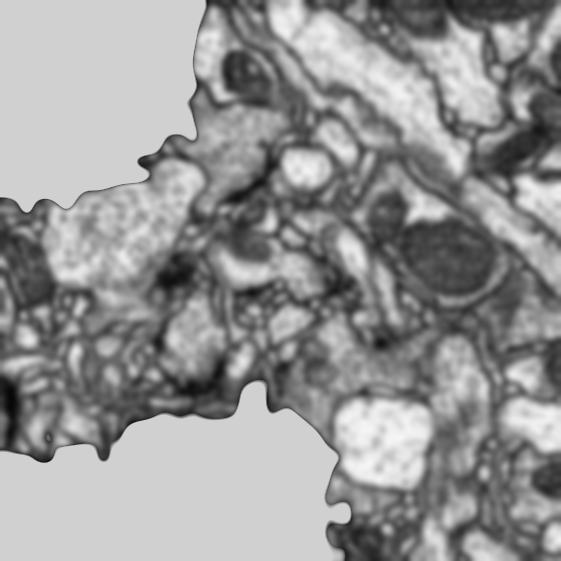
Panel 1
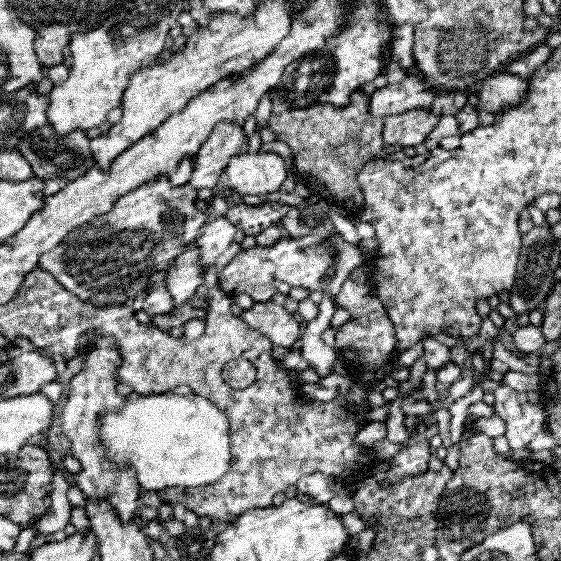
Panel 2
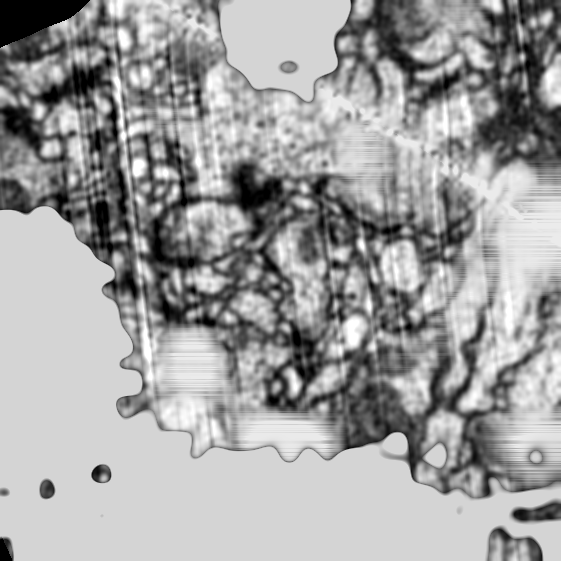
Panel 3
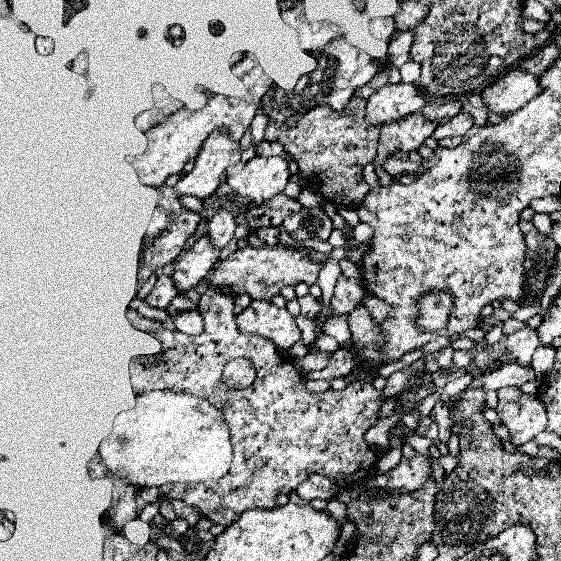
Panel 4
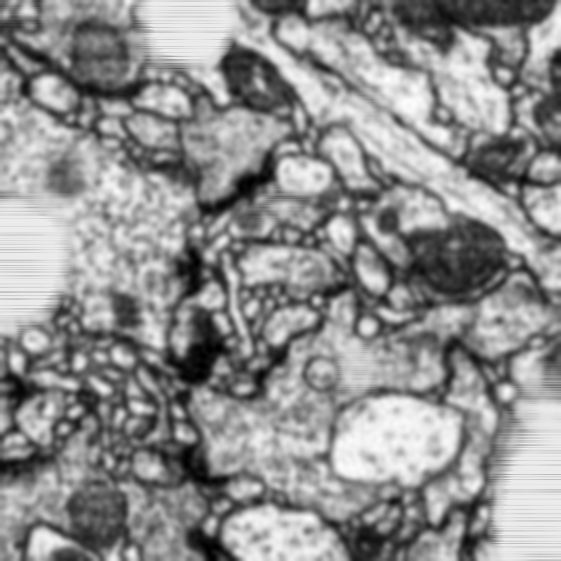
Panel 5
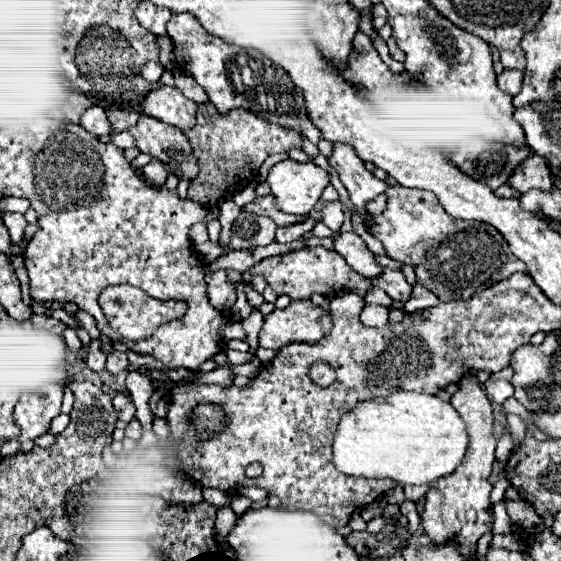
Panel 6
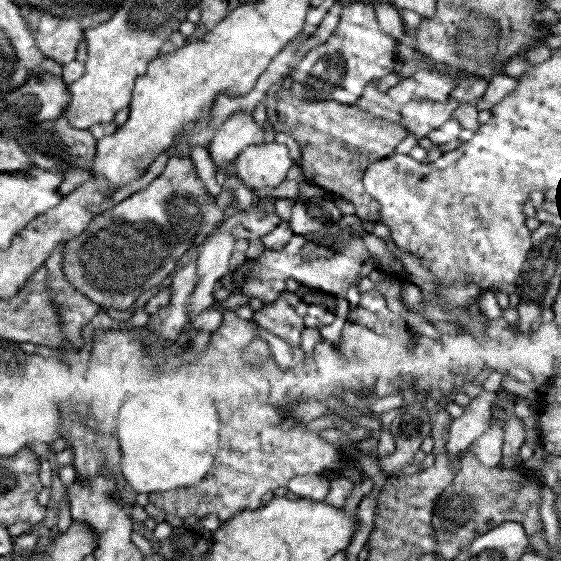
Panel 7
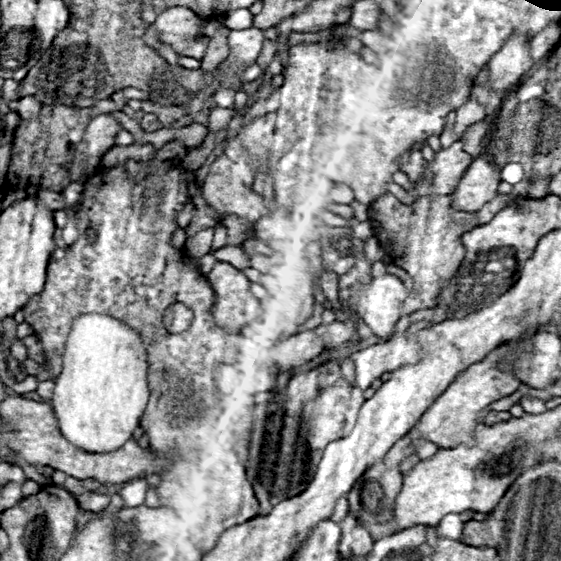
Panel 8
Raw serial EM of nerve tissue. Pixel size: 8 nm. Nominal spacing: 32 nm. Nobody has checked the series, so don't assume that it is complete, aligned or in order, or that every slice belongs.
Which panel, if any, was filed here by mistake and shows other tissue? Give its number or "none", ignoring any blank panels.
none

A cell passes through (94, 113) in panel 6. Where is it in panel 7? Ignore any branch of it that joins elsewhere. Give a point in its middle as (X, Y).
(445, 134)

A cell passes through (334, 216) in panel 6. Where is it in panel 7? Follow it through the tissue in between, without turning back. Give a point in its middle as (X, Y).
(212, 262)

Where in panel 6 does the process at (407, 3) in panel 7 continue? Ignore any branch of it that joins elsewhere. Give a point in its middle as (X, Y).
(154, 19)

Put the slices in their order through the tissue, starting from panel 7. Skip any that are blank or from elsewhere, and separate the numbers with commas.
7, 1, 3, 2, 5, 4, 8, 6

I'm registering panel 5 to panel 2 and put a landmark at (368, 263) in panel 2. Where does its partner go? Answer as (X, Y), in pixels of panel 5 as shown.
(192, 263)

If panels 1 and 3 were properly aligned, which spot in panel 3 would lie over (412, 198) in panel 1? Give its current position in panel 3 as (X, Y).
(418, 376)

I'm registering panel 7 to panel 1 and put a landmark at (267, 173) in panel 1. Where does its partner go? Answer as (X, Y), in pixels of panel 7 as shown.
(303, 172)

